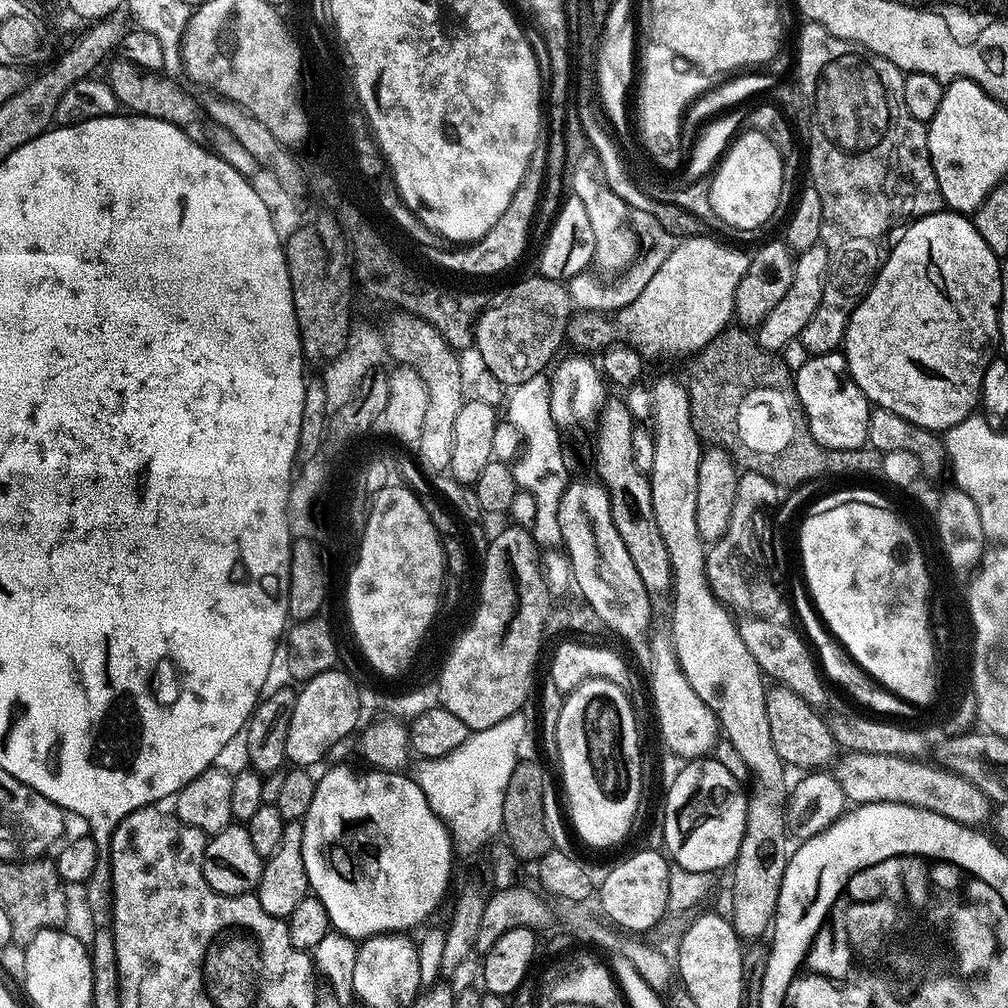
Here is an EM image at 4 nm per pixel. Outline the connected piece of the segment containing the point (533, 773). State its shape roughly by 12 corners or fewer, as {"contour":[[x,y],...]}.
{"contour":[[515,766],[503,831],[521,861],[552,851],[557,785]]}

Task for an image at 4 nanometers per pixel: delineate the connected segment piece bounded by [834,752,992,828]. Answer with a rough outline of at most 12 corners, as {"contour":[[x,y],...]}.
{"contour":[[848,752],[834,775],[853,805],[914,805],[975,828],[985,793],[924,760]]}

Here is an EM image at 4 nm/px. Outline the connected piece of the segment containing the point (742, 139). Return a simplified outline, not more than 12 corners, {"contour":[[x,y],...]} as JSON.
{"contour":[[741,131],[710,176],[729,229],[752,232],[780,207],[784,160]]}

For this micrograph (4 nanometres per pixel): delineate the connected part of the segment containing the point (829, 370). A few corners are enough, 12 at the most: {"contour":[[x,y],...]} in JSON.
{"contour":[[843,351],[809,355],[794,379],[823,448],[869,443],[872,408]]}

